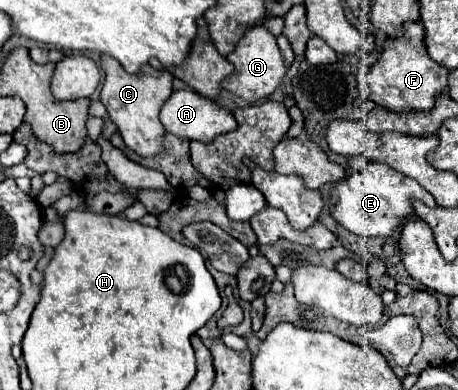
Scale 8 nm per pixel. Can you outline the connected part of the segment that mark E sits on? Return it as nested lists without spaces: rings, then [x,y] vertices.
[[[351,156],[349,176],[329,188],[331,216],[349,232],[359,236],[391,236],[403,220],[413,214],[413,198],[425,202],[427,206],[435,206],[435,200],[413,178],[399,174],[381,162],[371,162],[365,156]]]

